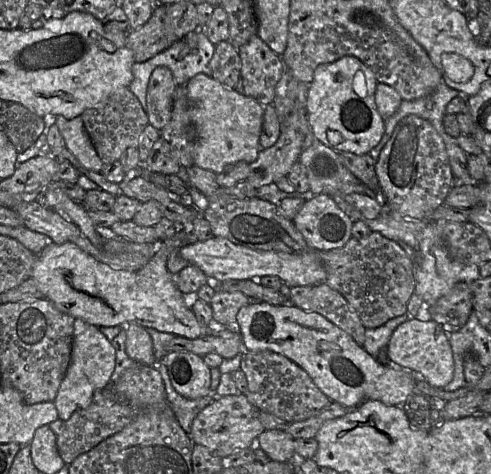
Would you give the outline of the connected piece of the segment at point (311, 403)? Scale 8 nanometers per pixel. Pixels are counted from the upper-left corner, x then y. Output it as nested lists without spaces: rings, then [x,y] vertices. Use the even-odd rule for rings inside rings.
[[[242,351],[240,370],[247,379],[249,402],[259,412],[272,414],[287,423],[305,420],[331,403],[302,368],[280,354],[271,351]]]

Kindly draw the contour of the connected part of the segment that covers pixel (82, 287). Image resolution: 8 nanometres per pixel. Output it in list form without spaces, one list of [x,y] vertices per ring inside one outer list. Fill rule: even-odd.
[[[175,224],[176,234],[166,240],[158,241],[156,243],[155,252],[151,259],[147,262],[145,266],[143,266],[139,270],[129,271],[129,270],[117,270],[111,268],[109,265],[102,263],[89,254],[85,253],[81,250],[77,245],[74,243],[66,242],[63,244],[50,244],[49,246],[45,247],[35,258],[35,262],[32,268],[31,277],[37,282],[40,291],[43,294],[43,297],[52,302],[60,311],[73,316],[74,318],[81,318],[86,322],[95,325],[97,327],[112,327],[112,326],[125,326],[130,323],[134,323],[146,328],[153,328],[160,332],[172,333],[174,335],[183,336],[187,338],[197,338],[201,336],[205,336],[207,334],[217,333],[219,330],[223,330],[225,328],[233,328],[233,327],[225,327],[218,324],[214,319],[212,319],[211,323],[208,326],[203,326],[200,324],[192,312],[189,304],[189,299],[186,297],[177,287],[175,284],[174,276],[168,271],[167,269],[167,259],[169,254],[174,249],[179,249],[181,246],[187,244],[186,242],[186,226]]]

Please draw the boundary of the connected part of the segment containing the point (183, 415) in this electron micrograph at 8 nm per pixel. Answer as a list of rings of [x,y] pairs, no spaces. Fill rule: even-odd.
[[[162,360],[158,362],[156,367],[162,376],[167,398],[174,411],[175,417],[183,430],[190,435],[193,420],[200,411],[202,411],[215,399],[216,396],[214,393],[211,393],[197,399],[185,398],[181,396],[173,387],[167,368],[163,364]]]

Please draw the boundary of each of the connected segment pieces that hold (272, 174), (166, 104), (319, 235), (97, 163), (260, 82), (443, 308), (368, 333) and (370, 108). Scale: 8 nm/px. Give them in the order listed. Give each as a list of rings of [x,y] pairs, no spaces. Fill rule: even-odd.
[[[282,128],[275,144],[261,149],[257,159],[249,163],[250,173],[246,180],[259,189],[286,177],[293,164],[299,160],[302,146],[302,137],[298,132],[293,128]]]
[[[164,66],[156,67],[149,79],[146,95],[149,124],[161,131],[171,117],[176,84],[172,72]]]
[[[326,194],[306,200],[292,221],[308,245],[316,250],[340,248],[352,238],[354,222]]]
[[[56,115],[55,124],[64,138],[66,148],[77,158],[79,163],[85,169],[101,172],[104,164],[84,128],[81,116],[66,119],[62,115]]]
[[[258,35],[238,48],[244,94],[263,106],[273,104],[276,86],[284,72],[277,55]]]
[[[457,282],[447,294],[429,306],[428,310],[431,320],[438,323],[445,332],[460,330],[474,311],[469,282]]]
[[[418,313],[412,317],[411,315],[407,316],[406,314],[403,314],[388,320],[386,323],[377,328],[366,328],[363,348],[369,355],[371,355],[378,362],[394,368],[394,366],[397,365],[394,362],[384,362],[383,352],[386,350],[386,347],[388,346],[393,331],[400,324],[411,319],[423,321],[418,318]]]
[[[343,56],[331,63],[321,64],[314,71],[306,99],[307,117],[317,140],[332,150],[356,155],[369,153],[384,133],[384,120],[377,110],[377,85],[372,70],[354,56]],[[329,130],[338,131],[343,141],[332,145],[327,139]]]

